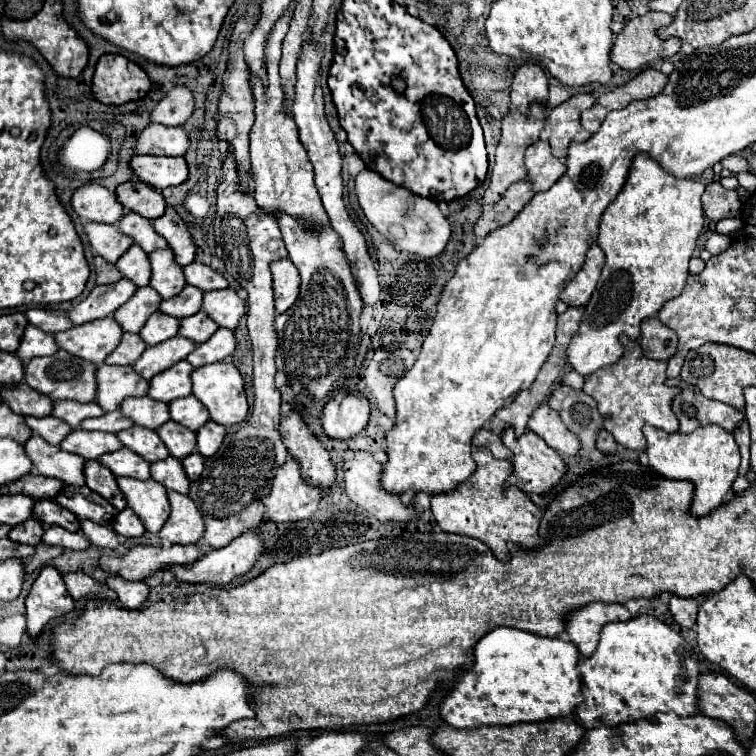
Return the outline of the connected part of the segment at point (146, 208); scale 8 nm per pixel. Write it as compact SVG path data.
M137 178L119 184L115 190L115 196L127 210L131 210L147 220L155 220L165 212L163 196L159 192L155 192L155 188L143 184Z

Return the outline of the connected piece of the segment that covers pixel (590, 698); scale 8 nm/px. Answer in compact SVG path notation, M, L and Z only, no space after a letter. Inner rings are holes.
M635 616L627 622L613 622L601 630L597 652L591 658L579 662L577 670L583 678L583 704L575 710L575 718L585 724L587 730L599 726L619 726L623 722L635 722L657 712L675 712L679 716L693 716L699 712L697 704L697 680L699 680L699 658L681 642L677 648L677 634L657 620L655 616Z

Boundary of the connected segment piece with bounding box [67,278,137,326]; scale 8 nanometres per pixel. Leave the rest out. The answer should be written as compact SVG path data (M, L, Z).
M121 278L115 284L95 286L83 302L67 310L69 314L67 318L73 322L73 326L79 326L79 324L87 324L87 322L111 316L121 304L125 304L133 296L135 290L137 286L125 278Z

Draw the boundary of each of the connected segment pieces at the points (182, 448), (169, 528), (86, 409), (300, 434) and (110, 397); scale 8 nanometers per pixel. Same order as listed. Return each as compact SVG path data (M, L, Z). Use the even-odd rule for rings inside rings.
M169 420L165 426L161 426L157 430L159 438L165 442L169 454L177 460L183 460L185 456L189 456L191 452L195 452L195 432L187 430L185 426Z
M167 490L171 514L163 524L159 536L173 544L195 544L203 536L203 518L193 500L185 494Z
M61 400L61 402L53 404L51 416L67 422L71 428L79 428L81 420L93 418L93 416L103 416L103 412L101 412L101 408L97 408L95 402L81 404L75 400Z
M295 412L281 420L279 432L289 450L289 456L301 466L301 476L305 482L327 494L335 482L335 468L331 464L329 452L317 442L313 432Z
M107 366L97 368L97 396L95 402L103 412L117 410L129 396L145 396L149 388L147 380L141 380L131 366Z

